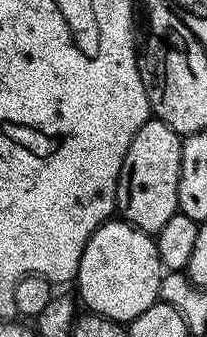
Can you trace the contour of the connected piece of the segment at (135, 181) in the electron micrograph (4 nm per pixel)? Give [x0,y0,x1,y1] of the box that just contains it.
[117,117,182,236]

